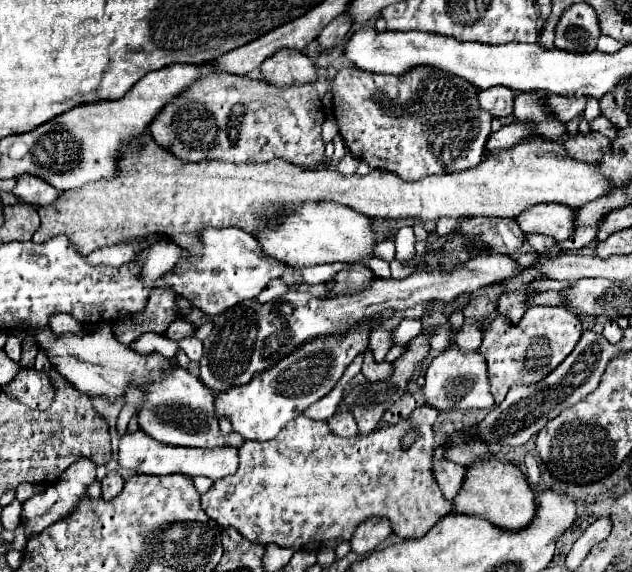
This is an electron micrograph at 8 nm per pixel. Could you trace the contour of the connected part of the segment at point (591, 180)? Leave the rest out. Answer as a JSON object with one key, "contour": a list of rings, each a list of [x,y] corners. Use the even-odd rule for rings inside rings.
{"contour":[[[143,132],[139,138],[131,138],[131,142],[123,142],[123,150],[119,150],[119,174],[109,180],[85,184],[75,190],[63,192],[57,202],[51,206],[35,206],[41,216],[41,226],[33,236],[33,242],[45,242],[53,236],[65,234],[77,246],[79,254],[87,256],[97,248],[109,246],[113,242],[133,240],[143,234],[165,234],[179,246],[187,250],[199,252],[201,244],[197,240],[197,230],[201,226],[237,226],[255,234],[261,226],[257,214],[267,206],[293,206],[305,200],[321,202],[321,200],[335,200],[367,218],[421,218],[437,220],[441,216],[499,216],[499,218],[513,218],[529,206],[535,204],[565,204],[571,208],[579,208],[585,202],[597,200],[611,192],[611,184],[599,172],[597,164],[585,164],[569,158],[563,150],[561,142],[547,142],[543,138],[527,138],[521,140],[517,146],[509,150],[497,150],[487,154],[475,168],[455,172],[455,174],[439,174],[439,176],[425,176],[417,182],[405,182],[391,172],[373,170],[365,176],[349,174],[343,176],[335,170],[329,170],[325,164],[315,168],[301,168],[291,162],[283,162],[275,158],[271,162],[255,164],[229,164],[229,162],[183,162],[175,158],[169,150],[161,148],[149,132]]]}

